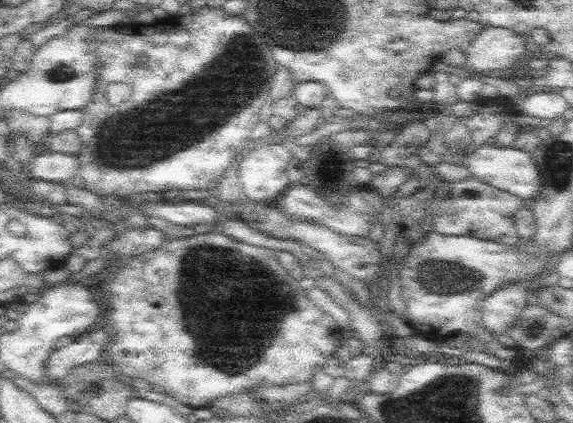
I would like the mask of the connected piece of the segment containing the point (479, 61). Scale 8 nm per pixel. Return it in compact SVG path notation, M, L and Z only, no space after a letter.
M491 26L483 28L464 55L466 64L472 67L474 74L480 76L491 71L516 68L530 49L526 39L513 28Z

